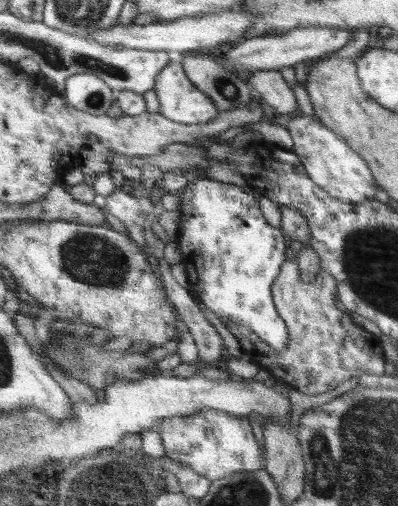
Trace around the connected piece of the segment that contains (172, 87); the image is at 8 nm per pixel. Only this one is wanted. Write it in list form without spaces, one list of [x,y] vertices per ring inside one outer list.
[[[169,62],[157,75],[153,90],[160,102],[159,113],[166,119],[188,125],[202,124],[214,119],[219,114],[219,109],[204,95],[187,77],[179,62]]]

